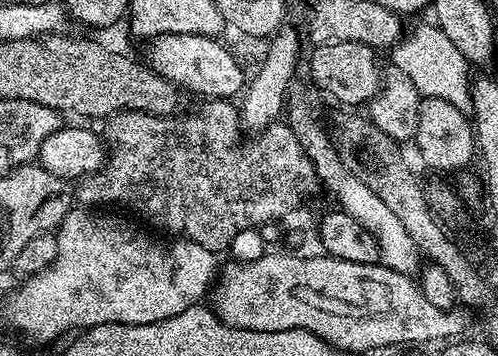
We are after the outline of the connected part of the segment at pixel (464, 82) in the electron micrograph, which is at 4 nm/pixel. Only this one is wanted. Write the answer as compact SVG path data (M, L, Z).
M434 22L419 23L415 28L408 30L403 38L390 48L390 66L401 69L413 85L417 85L423 99L440 99L449 101L449 105L457 105L457 109L471 111L471 84L473 75L470 75L467 58L441 33L441 29Z

